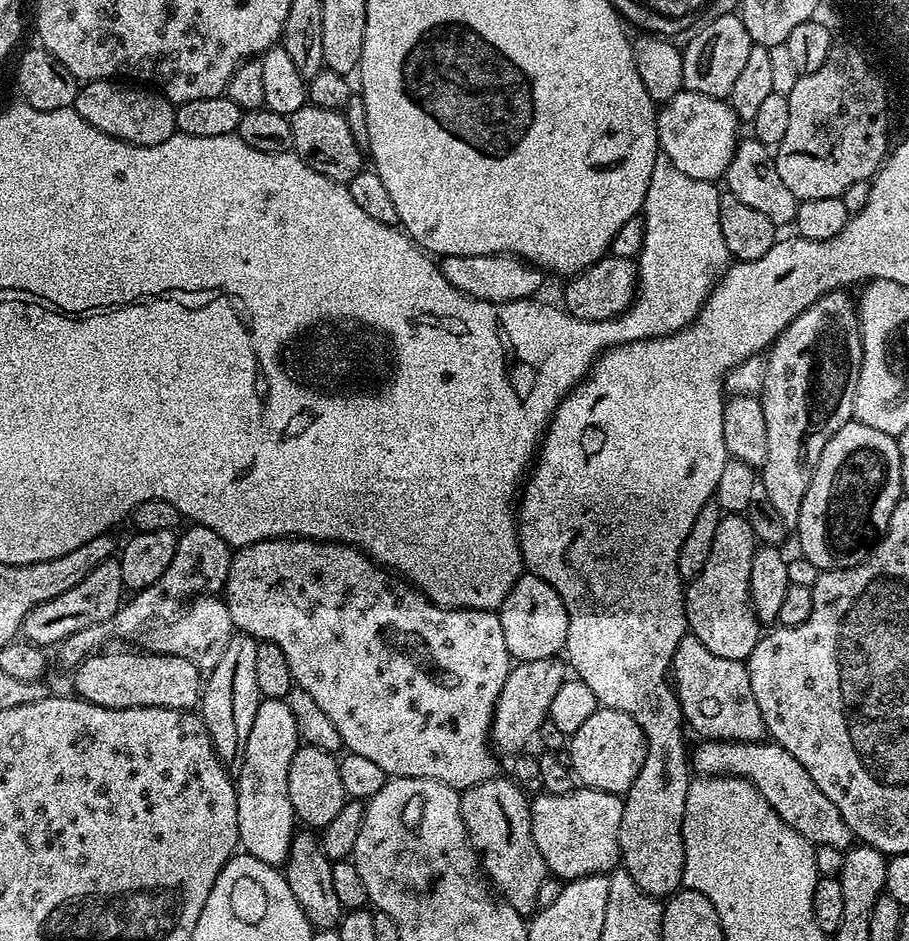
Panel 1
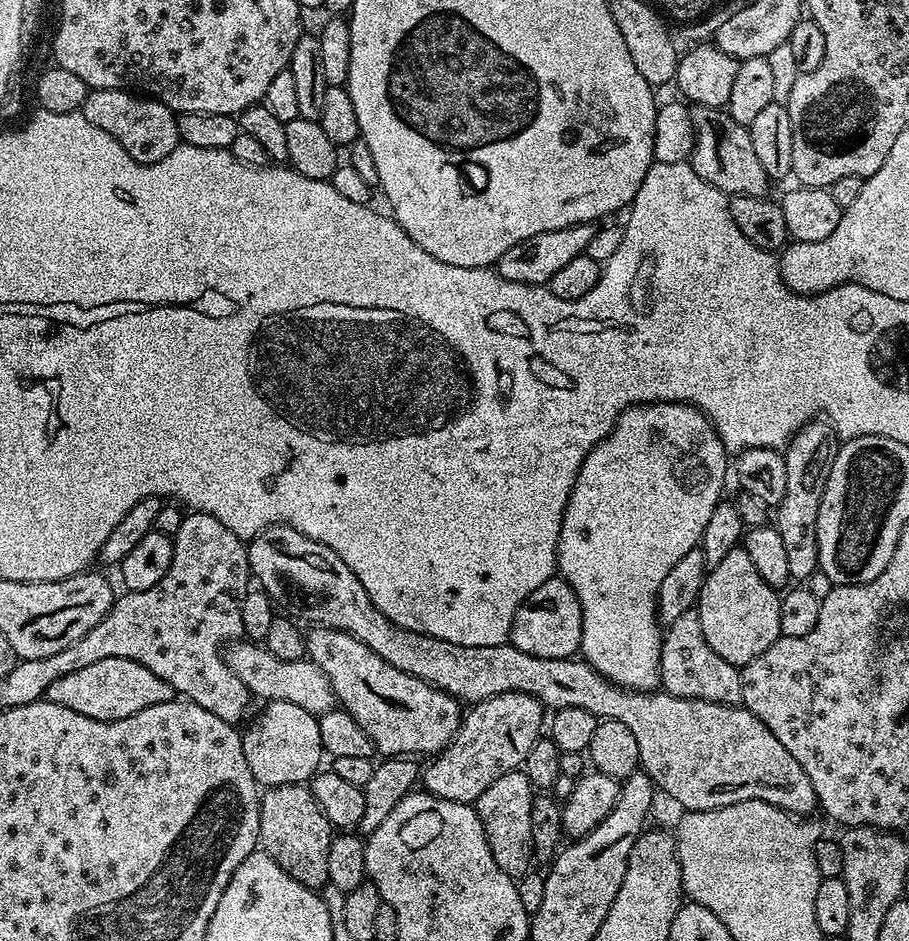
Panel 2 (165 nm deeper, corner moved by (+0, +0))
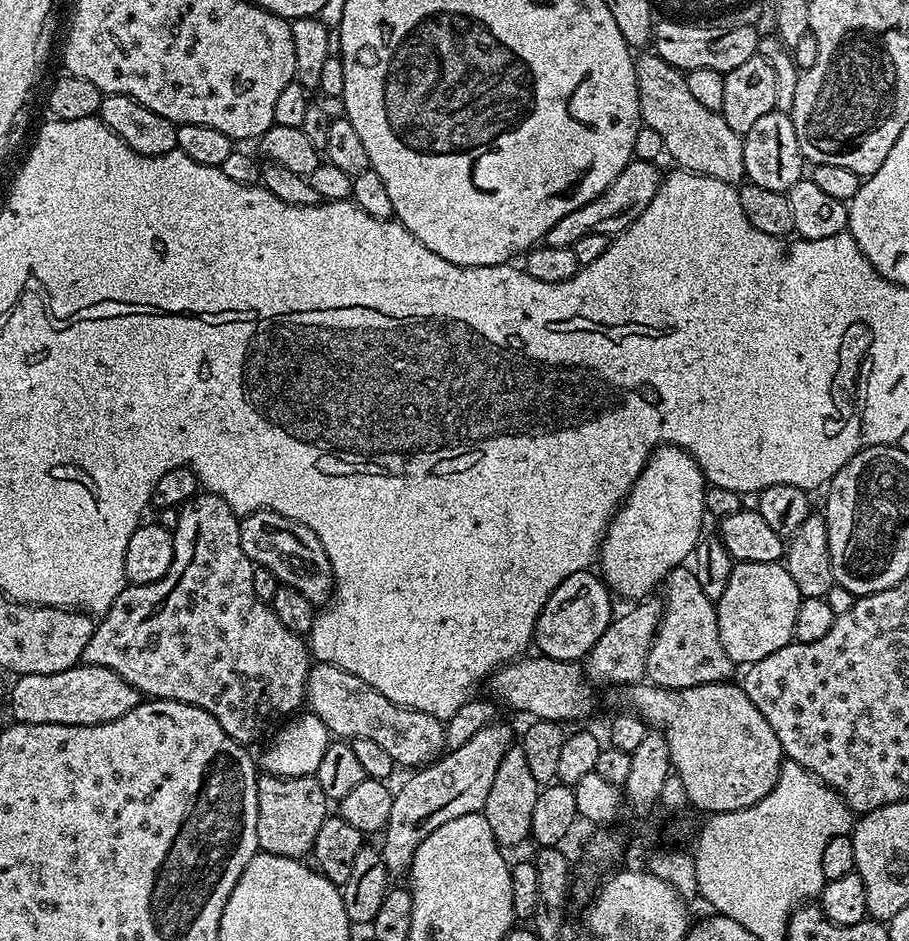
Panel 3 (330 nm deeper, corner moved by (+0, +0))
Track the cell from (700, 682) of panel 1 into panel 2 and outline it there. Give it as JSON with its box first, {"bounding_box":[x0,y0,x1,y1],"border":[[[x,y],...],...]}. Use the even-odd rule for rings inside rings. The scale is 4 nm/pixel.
{"bounding_box":[660,610,742,705],"border":[[[694,610],[682,614],[682,618],[674,618],[674,622],[667,625],[666,631],[663,633],[660,641],[660,683],[663,691],[678,698],[735,705],[739,705],[742,701],[740,668],[726,662],[726,658],[722,658],[718,654],[714,654],[714,650],[710,650],[710,642],[706,642],[706,638],[702,634],[700,619]]]}

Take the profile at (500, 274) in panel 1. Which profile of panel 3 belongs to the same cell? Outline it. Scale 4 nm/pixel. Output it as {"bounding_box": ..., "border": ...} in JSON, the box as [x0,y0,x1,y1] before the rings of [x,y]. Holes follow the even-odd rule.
{"bounding_box":[543,159,662,248],"border":[[[633,159],[632,163],[626,166],[626,170],[622,170],[622,174],[618,174],[618,178],[614,178],[614,182],[610,182],[610,186],[606,186],[602,194],[598,194],[598,198],[558,218],[558,222],[550,226],[550,230],[543,238],[543,243],[547,246],[573,248],[578,238],[586,238],[586,234],[602,234],[612,238],[625,232],[636,221],[638,214],[642,214],[642,210],[650,206],[654,194],[660,189],[662,172],[659,172],[656,167],[657,165],[651,160]]]}

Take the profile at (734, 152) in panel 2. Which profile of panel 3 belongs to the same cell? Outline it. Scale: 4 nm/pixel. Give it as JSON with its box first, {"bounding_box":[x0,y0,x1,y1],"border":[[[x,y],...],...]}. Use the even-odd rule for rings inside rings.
{"bounding_box":[635,50,745,186],"border":[[[644,50],[635,57],[636,81],[638,82],[638,106],[640,119],[650,130],[662,138],[664,151],[670,157],[673,165],[679,166],[686,172],[697,172],[699,176],[718,178],[718,182],[726,182],[733,186],[739,185],[745,179],[744,175],[744,142],[741,133],[730,130],[726,126],[726,118],[714,110],[706,110],[690,94],[684,81],[685,73],[681,69],[670,66],[655,51]]]}

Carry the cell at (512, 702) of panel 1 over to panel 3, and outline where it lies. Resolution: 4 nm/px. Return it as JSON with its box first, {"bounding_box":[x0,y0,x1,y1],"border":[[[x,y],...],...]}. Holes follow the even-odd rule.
{"bounding_box":[380,720,513,877],"border":[[[502,720],[493,721],[482,730],[478,730],[467,744],[460,746],[458,750],[447,751],[431,764],[413,771],[409,775],[411,777],[400,788],[397,787],[392,797],[390,820],[382,834],[384,842],[380,844],[389,875],[393,877],[405,875],[411,867],[418,846],[443,823],[450,822],[453,818],[460,818],[463,814],[483,811],[486,797],[490,794],[491,783],[494,782],[495,771],[498,770],[500,761],[508,753],[513,742],[511,728],[502,723]]]}

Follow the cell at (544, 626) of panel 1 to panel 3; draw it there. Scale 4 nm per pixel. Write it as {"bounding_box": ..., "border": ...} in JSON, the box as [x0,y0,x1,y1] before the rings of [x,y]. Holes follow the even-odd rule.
{"bounding_box":[534,570,614,662],"border":[[[585,570],[570,574],[546,598],[546,606],[538,614],[534,648],[539,655],[555,660],[580,662],[592,651],[592,647],[606,634],[606,626],[614,619],[613,593],[595,571]]]}

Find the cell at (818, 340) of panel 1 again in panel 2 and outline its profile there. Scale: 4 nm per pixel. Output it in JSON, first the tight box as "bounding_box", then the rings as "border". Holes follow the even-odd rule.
{"bounding_box":[774,419,838,582],"border":[[[816,419],[799,428],[796,435],[783,449],[786,462],[786,494],[774,509],[774,527],[782,534],[790,565],[792,580],[807,582],[819,569],[818,558],[818,506],[822,506],[822,494],[830,478],[830,466],[836,457],[838,437],[832,425]]]}

